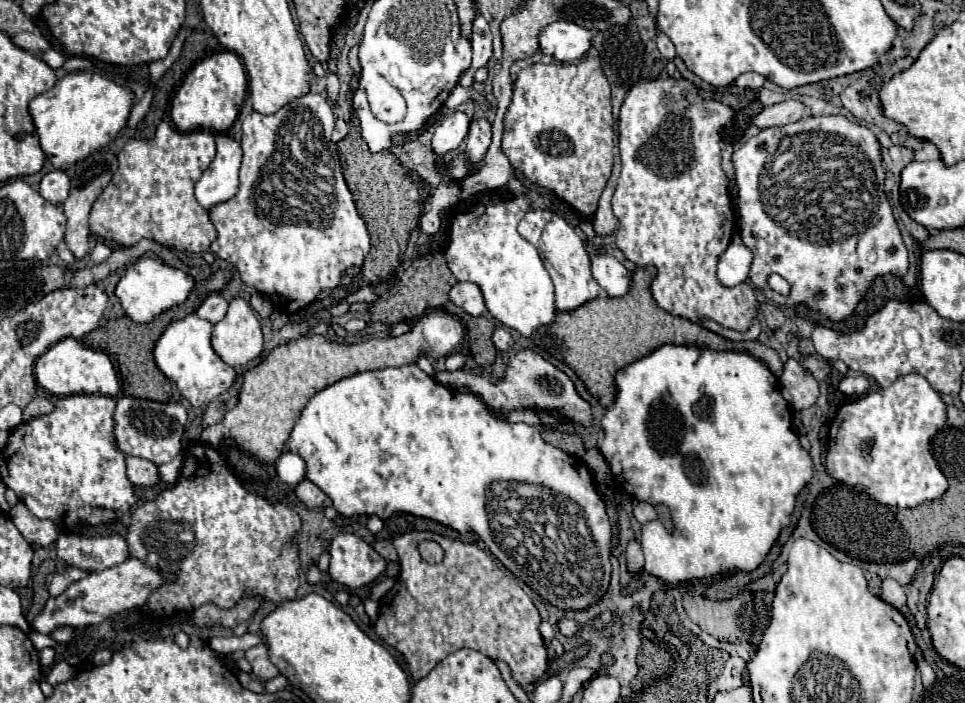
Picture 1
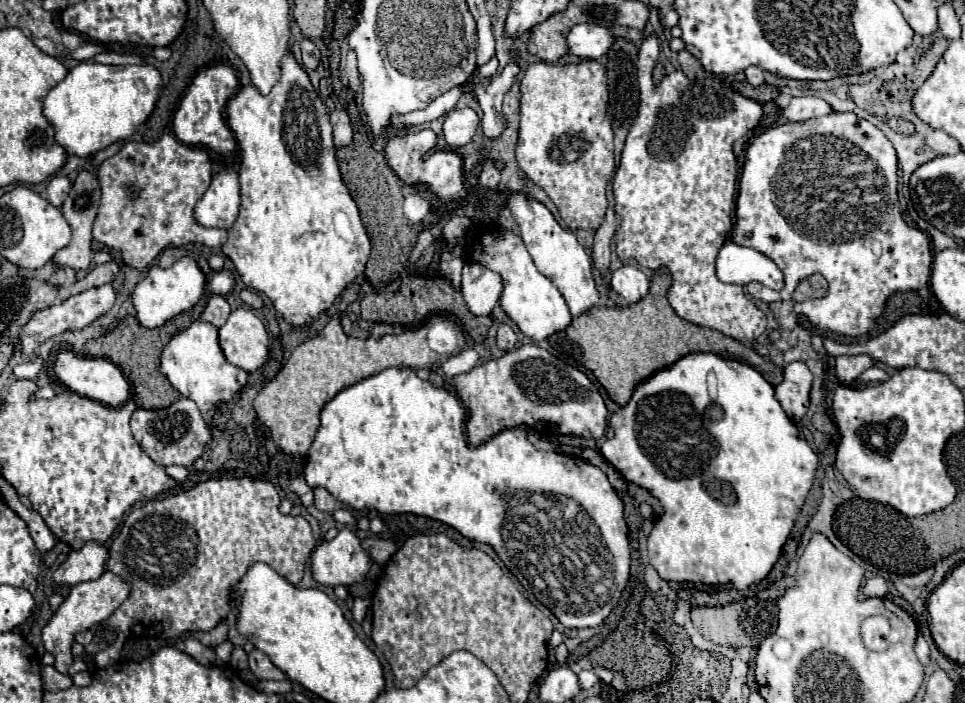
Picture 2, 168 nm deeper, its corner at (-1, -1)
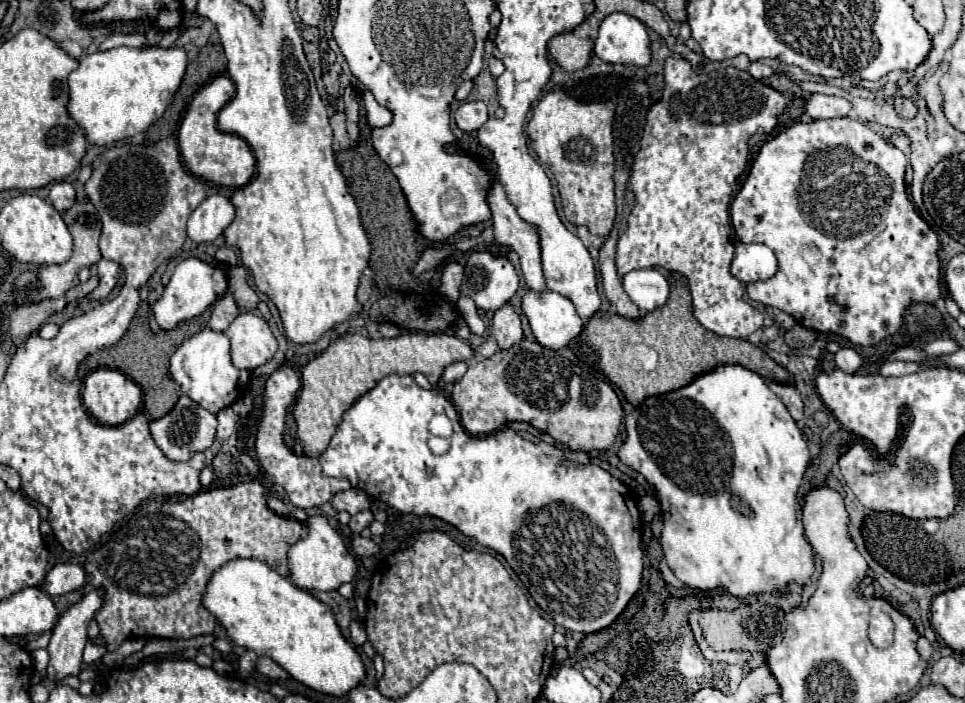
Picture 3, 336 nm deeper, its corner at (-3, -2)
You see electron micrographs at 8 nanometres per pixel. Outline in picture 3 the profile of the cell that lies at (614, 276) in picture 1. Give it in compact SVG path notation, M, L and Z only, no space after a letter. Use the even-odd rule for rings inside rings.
M636 269L622 277L624 291L630 301L642 311L654 311L662 307L668 299L668 281L656 269Z

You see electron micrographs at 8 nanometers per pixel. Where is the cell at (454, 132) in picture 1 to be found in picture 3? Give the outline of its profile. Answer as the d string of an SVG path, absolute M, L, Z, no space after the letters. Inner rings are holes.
M482 101L460 103L460 107L454 113L454 121L464 133L472 133L472 131L480 129L486 123L486 119L488 119L488 113L486 113L486 105Z

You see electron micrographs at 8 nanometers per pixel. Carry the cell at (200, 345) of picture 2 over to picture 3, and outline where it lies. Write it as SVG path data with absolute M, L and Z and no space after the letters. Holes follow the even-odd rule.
M210 327L198 331L190 339L186 339L170 357L170 375L180 385L182 393L192 401L202 405L210 413L218 413L220 409L232 405L238 397L244 395L244 387L250 381L250 373L236 369L230 361L230 341L224 333L212 331Z

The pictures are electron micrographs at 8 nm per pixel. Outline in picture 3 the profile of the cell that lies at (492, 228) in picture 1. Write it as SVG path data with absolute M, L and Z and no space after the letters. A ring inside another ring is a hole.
M526 289L522 295L522 313L528 319L536 341L550 349L566 347L584 327L574 303L554 291Z

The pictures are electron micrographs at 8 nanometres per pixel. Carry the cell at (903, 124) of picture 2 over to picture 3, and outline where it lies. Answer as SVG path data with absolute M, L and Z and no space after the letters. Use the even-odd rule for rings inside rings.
M896 97L894 99L894 109L904 119L914 119L916 117L917 109L915 105L912 105L912 101L906 99L906 97Z

